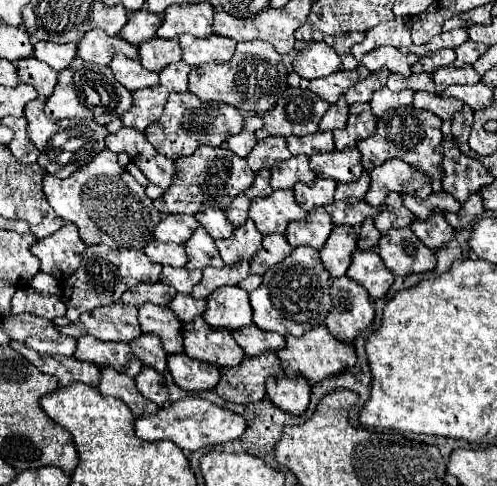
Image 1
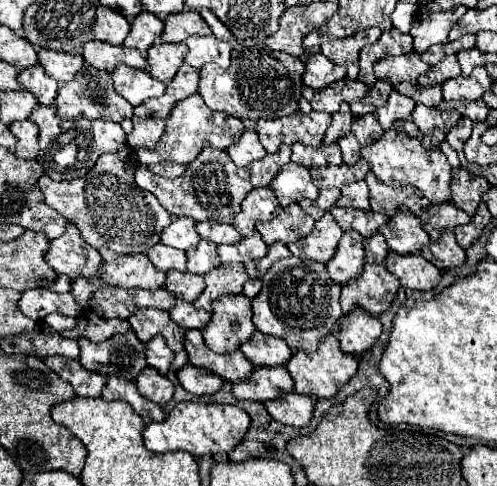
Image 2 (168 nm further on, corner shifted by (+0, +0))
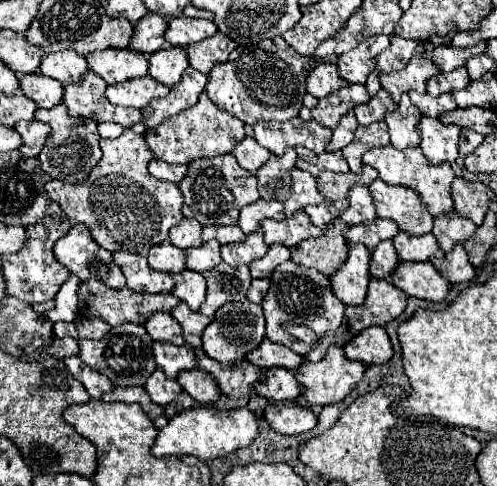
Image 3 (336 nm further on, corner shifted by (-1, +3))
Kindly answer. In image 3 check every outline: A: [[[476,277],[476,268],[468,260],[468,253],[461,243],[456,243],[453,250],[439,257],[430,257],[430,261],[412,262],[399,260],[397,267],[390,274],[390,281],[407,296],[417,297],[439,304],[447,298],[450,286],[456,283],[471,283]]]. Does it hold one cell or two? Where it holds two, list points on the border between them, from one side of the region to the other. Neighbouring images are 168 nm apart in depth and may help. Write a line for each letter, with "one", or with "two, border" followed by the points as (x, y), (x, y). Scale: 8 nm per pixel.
A: two, border (430, 261), (436, 270), (451, 284)

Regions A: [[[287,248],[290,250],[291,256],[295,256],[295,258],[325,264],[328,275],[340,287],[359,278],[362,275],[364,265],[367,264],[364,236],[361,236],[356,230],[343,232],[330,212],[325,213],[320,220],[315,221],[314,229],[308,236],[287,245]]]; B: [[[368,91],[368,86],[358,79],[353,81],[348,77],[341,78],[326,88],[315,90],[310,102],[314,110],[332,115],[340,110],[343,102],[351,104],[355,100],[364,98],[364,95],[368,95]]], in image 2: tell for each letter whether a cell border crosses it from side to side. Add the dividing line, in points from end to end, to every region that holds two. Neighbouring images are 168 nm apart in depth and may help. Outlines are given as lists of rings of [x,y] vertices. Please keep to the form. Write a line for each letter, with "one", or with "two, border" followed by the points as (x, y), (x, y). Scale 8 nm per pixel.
A: two, border (343, 232), (333, 255), (325, 264)
B: one

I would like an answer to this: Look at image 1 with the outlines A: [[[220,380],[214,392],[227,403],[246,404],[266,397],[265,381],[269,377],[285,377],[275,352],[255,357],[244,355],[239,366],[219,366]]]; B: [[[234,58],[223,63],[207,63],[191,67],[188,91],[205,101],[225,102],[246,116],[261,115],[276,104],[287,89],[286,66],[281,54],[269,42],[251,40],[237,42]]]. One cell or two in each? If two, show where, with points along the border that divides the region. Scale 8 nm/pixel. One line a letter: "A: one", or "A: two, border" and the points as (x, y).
A: one
B: one

